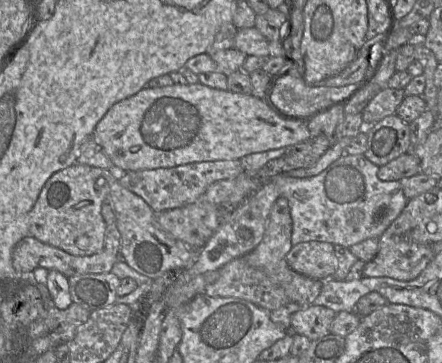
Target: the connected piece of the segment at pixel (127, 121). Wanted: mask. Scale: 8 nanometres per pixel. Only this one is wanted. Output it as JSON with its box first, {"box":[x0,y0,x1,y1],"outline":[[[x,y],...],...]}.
{"box":[93,83,311,171],"outline":[[[201,83],[144,87],[133,96],[115,103],[97,123],[93,136],[113,164],[125,171],[170,168],[203,161],[241,160],[252,153],[286,148],[311,138],[307,123],[280,117],[266,100],[251,94],[210,88]]]}

